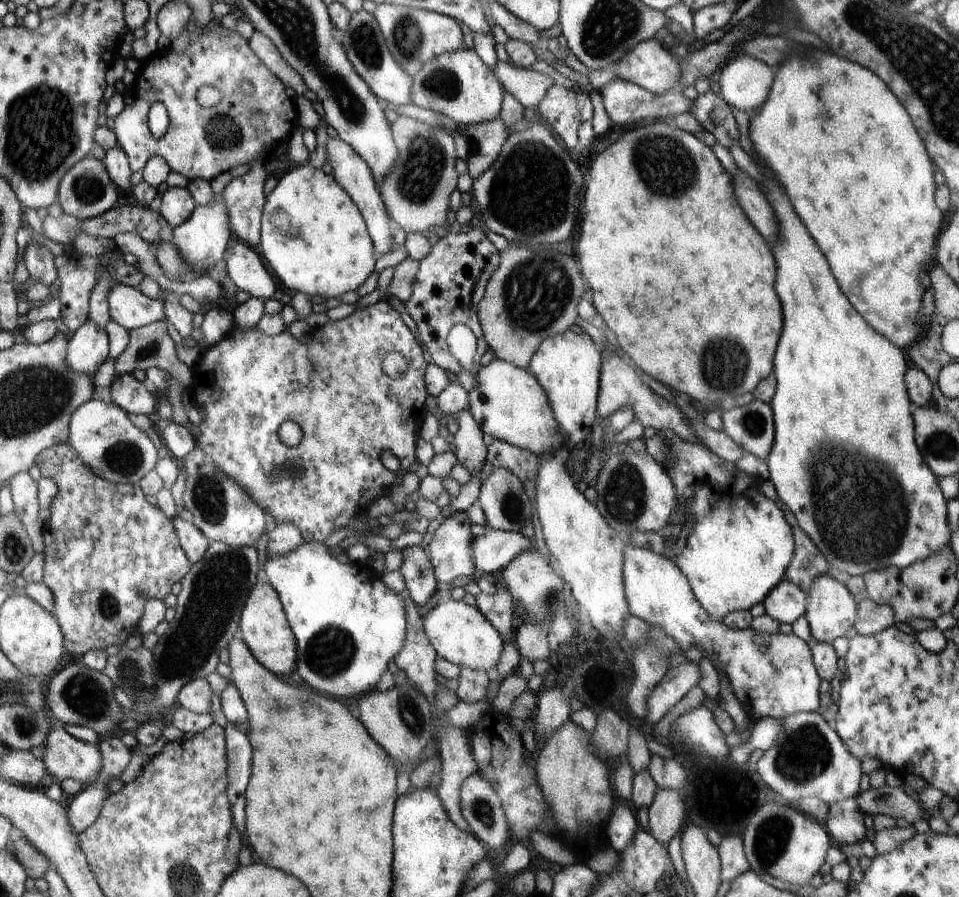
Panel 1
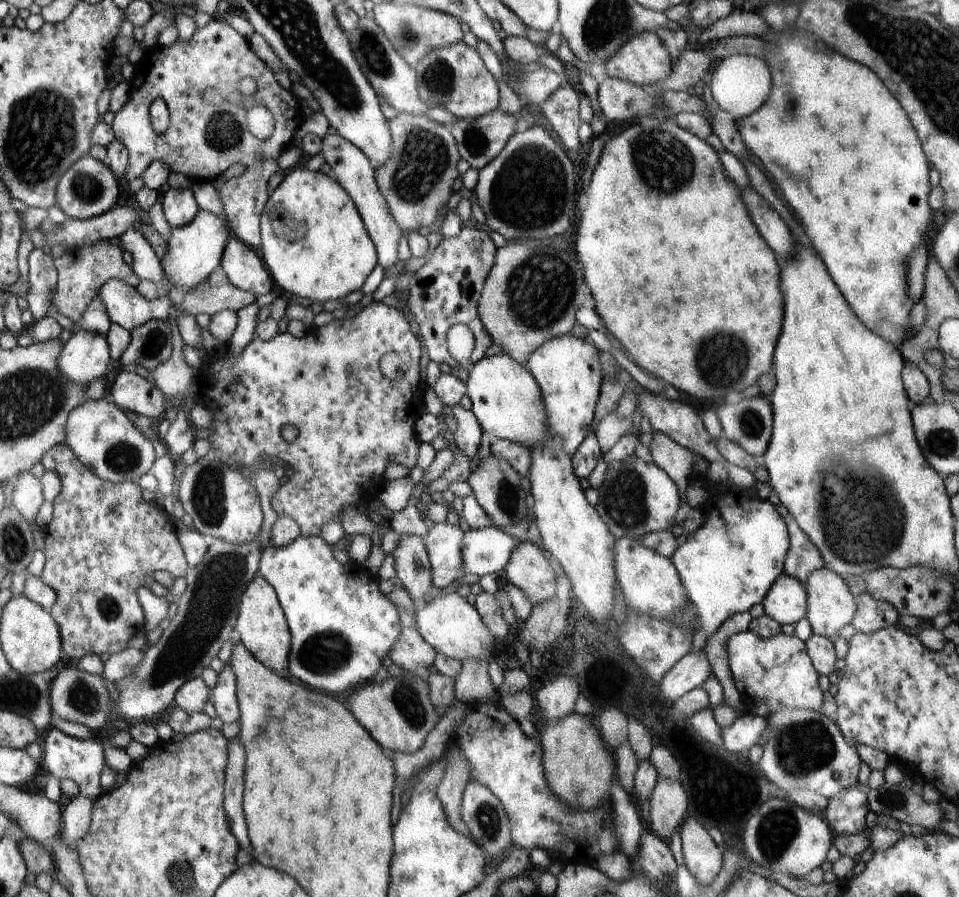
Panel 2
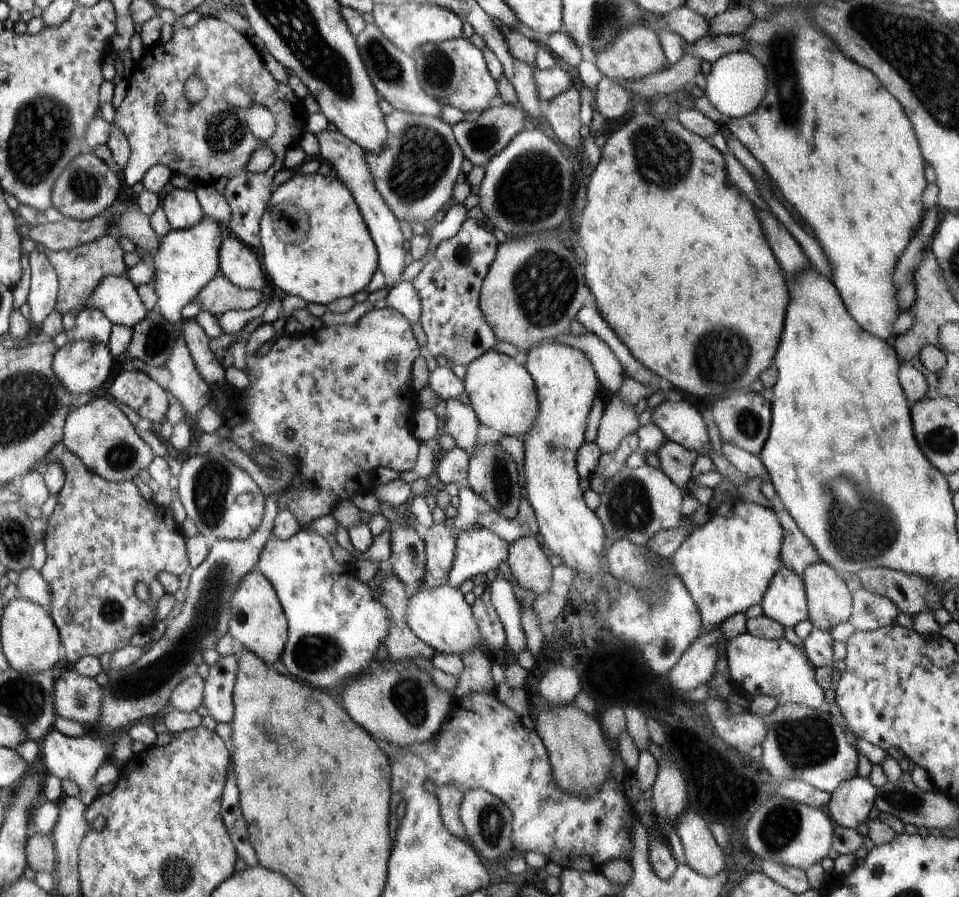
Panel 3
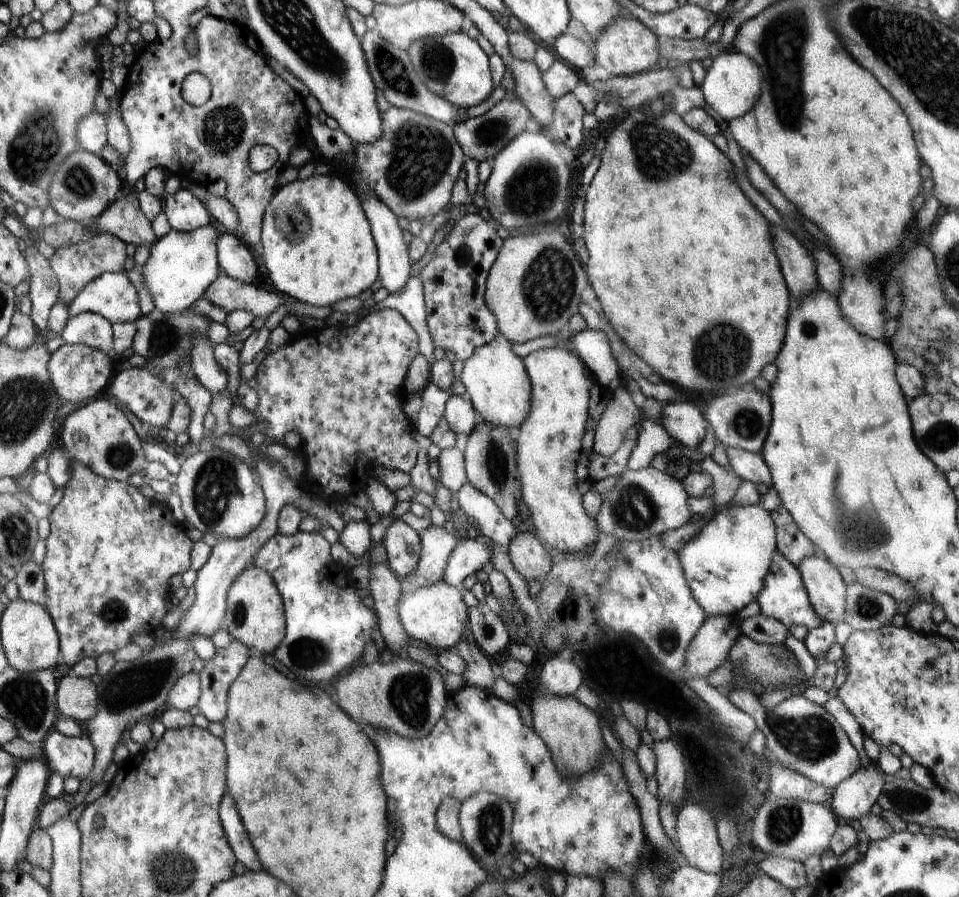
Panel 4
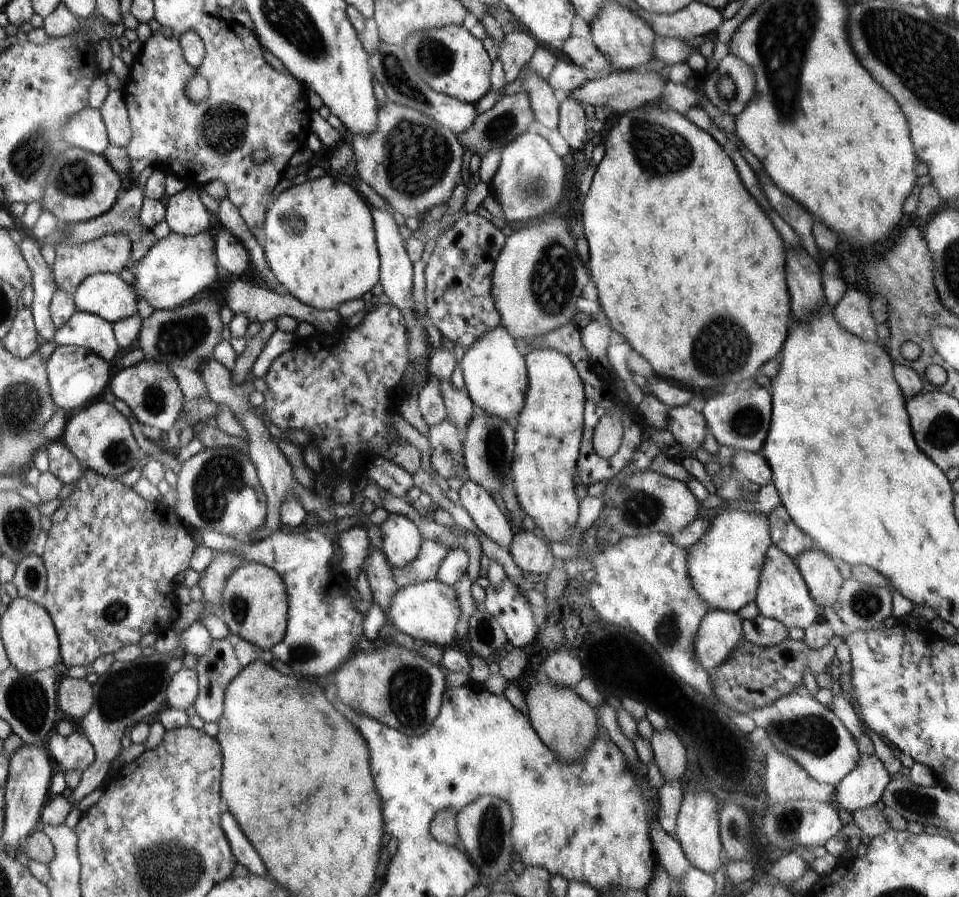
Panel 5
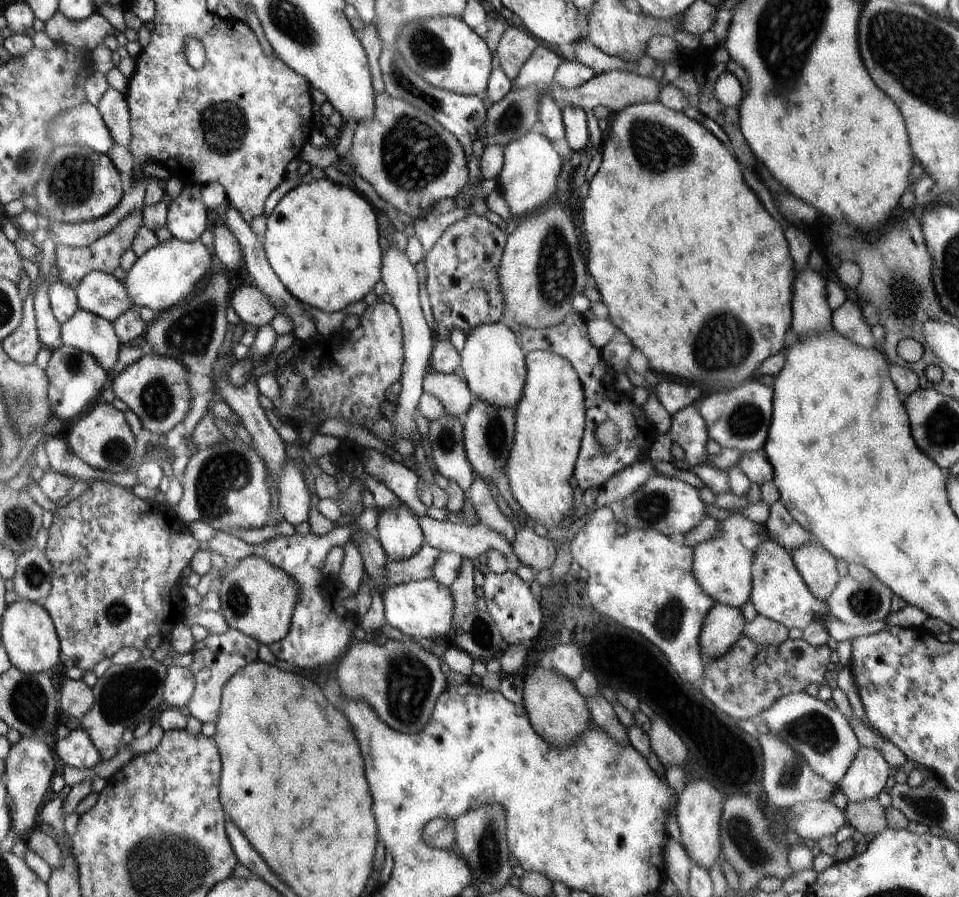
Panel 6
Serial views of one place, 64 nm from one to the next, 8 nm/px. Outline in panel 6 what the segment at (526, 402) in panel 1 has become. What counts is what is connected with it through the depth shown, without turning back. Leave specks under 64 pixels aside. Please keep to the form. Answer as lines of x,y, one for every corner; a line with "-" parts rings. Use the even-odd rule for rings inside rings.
503,323
480,325
466,336
461,352
464,382
478,399
497,409
514,409
526,382
525,355
516,342
514,331

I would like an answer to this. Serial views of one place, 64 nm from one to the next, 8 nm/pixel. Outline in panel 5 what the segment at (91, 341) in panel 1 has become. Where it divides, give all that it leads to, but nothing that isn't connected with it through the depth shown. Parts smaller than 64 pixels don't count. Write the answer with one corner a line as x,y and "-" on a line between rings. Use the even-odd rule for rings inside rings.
58,345
46,363
51,397
58,408
65,410
67,416
100,399
111,379
108,363
89,348

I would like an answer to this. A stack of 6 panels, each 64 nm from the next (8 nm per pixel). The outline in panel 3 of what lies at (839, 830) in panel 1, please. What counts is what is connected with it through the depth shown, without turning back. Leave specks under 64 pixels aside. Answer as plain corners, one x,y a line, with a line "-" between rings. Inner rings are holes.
859,776
842,781
831,794
825,810
834,824
857,830
862,822
869,820
870,810
874,807
876,789
869,778

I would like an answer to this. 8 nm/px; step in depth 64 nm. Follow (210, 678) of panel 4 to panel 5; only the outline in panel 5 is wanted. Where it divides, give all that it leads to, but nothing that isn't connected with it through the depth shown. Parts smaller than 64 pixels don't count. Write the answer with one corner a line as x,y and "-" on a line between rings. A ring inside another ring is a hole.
230,633
224,640
213,640
210,651
206,655
198,657
198,666
194,672
199,680
199,693
193,706
196,714
204,722
217,723
222,718
226,687
245,666
260,658
259,656
260,654
253,644
240,638
240,635

